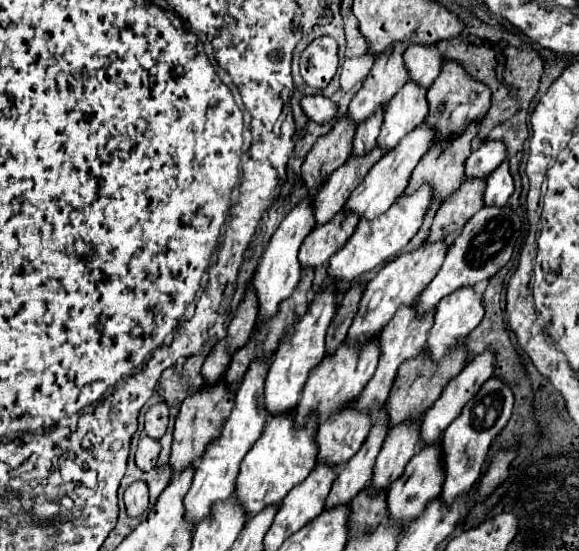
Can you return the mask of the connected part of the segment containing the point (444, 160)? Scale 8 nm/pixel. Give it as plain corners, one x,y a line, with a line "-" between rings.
471,124
471,128
467,132
463,132
463,136
451,140
451,144
447,144
447,148
431,148
421,162
415,166
411,180
403,192
403,196
409,196
409,192
417,192
423,184
429,184
433,190
431,196
431,204
443,204
451,194
455,194
455,190
459,190
459,186
463,184
465,176
463,176
463,160
467,160
467,156
471,154
471,138
477,134
477,124

